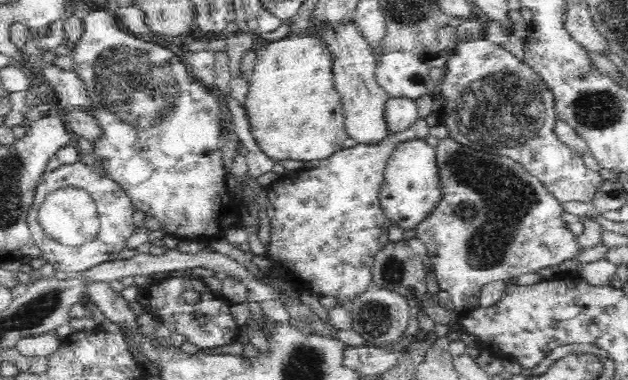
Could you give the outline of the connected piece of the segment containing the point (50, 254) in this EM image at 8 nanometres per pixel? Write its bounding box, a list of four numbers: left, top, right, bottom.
[26,161,135,276]

